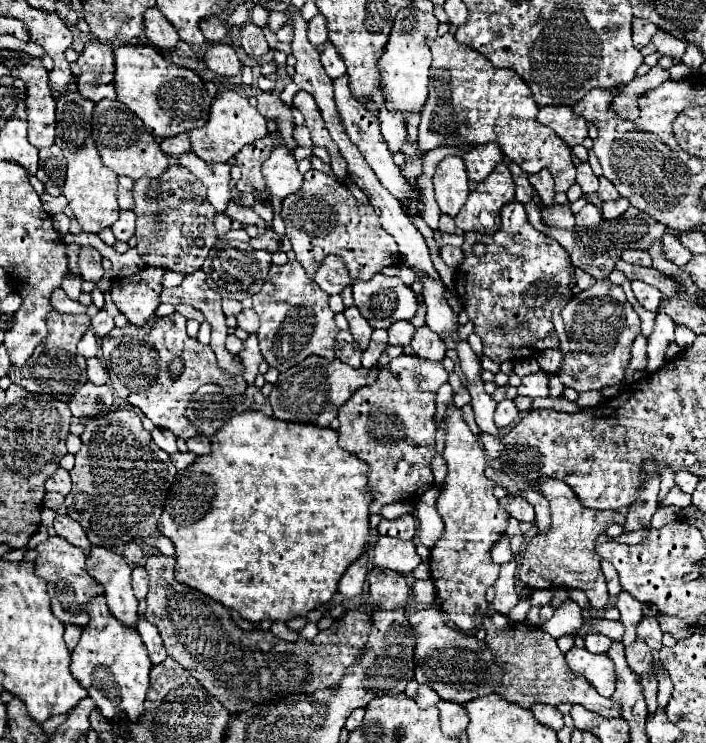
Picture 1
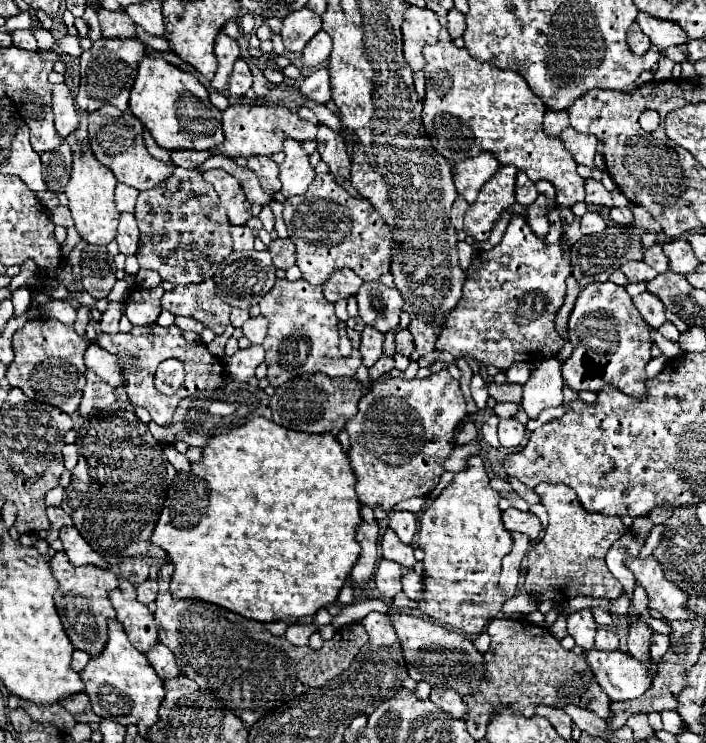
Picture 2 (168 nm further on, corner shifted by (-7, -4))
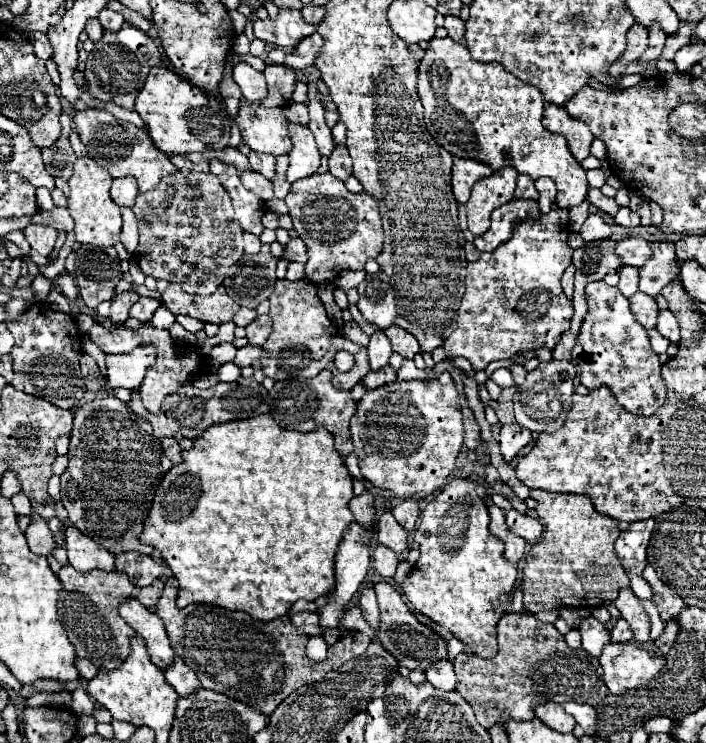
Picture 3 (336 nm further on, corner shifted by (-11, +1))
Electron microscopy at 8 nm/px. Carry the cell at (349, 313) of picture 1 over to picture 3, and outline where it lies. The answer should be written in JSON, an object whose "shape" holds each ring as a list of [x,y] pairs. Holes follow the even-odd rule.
{"shape":[[[375,332],[371,336],[367,354],[369,354],[371,370],[379,370],[379,368],[383,368],[383,366],[389,364],[389,358],[391,358],[393,350],[391,350],[391,344],[389,344],[389,340],[387,340],[387,336],[383,332]]]}

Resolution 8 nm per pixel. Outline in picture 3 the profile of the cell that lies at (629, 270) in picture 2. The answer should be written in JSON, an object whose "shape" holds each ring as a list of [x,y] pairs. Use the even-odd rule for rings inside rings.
{"shape":[[[623,266],[621,268],[621,280],[617,288],[625,298],[631,298],[637,292],[637,282],[639,282],[639,270],[633,266]]]}

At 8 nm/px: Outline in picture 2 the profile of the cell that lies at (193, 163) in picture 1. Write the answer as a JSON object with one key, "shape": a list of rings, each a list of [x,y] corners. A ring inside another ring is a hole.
{"shape":[[[209,169],[203,173],[203,179],[215,187],[215,191],[227,211],[229,223],[245,225],[247,219],[251,217],[251,211],[249,211],[249,203],[241,191],[239,181],[223,169]]]}

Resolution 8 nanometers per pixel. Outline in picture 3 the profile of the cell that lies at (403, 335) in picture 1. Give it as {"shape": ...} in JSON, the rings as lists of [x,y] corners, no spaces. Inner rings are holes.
{"shape":[[[399,326],[387,328],[387,330],[385,330],[385,336],[389,338],[393,350],[395,350],[397,354],[401,354],[403,358],[409,358],[409,360],[411,360],[415,354],[421,352],[415,336],[411,336],[407,330],[403,330],[403,328],[399,328]]]}

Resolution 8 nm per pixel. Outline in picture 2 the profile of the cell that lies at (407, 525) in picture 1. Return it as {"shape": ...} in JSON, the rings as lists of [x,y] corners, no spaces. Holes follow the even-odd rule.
{"shape":[[[401,511],[389,515],[389,527],[399,535],[403,543],[413,543],[413,537],[417,533],[417,517],[413,513]]]}

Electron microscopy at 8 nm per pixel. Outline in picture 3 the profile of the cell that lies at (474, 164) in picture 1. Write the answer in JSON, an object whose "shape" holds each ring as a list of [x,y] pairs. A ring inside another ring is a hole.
{"shape":[[[455,158],[453,172],[451,172],[451,188],[453,188],[457,204],[465,204],[471,196],[473,184],[485,176],[491,176],[491,174],[493,174],[493,170],[487,164]]]}

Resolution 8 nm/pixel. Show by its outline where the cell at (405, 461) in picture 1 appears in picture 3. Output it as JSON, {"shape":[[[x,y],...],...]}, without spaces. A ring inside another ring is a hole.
{"shape":[[[449,372],[437,380],[393,382],[365,392],[351,418],[361,476],[399,498],[427,498],[445,486],[463,444],[463,414]]]}

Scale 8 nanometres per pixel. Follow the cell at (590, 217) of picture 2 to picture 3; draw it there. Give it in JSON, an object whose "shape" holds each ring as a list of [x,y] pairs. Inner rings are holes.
{"shape":[[[589,214],[585,224],[581,226],[579,236],[583,242],[599,242],[599,240],[609,240],[611,238],[611,226],[599,216],[599,214]]]}

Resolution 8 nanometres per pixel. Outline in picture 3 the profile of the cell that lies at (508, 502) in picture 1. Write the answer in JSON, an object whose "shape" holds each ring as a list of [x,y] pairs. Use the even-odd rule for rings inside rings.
{"shape":[[[517,510],[507,512],[507,526],[513,534],[521,536],[527,542],[537,542],[543,534],[543,526],[537,518],[531,518],[527,514],[521,514]]]}

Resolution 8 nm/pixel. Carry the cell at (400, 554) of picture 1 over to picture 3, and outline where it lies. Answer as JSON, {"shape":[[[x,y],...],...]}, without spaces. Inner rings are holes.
{"shape":[[[387,510],[381,514],[377,522],[377,534],[379,544],[391,548],[395,554],[405,554],[407,550],[407,530],[393,518],[393,514]]]}

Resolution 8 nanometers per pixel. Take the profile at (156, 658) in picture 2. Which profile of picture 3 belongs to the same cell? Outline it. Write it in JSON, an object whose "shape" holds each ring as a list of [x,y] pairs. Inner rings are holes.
{"shape":[[[175,658],[171,668],[165,670],[165,678],[177,690],[179,696],[189,696],[191,692],[197,692],[201,688],[199,678],[195,676],[195,672],[179,658]]]}

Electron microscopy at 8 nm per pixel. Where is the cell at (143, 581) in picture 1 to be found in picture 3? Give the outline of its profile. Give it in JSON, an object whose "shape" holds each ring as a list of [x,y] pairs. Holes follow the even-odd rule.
{"shape":[[[155,580],[151,586],[147,586],[147,588],[141,588],[141,590],[139,590],[137,600],[139,600],[143,606],[151,608],[151,606],[155,606],[155,604],[157,604],[157,600],[159,600],[161,592],[163,592],[163,582],[161,582],[161,580]]]}

